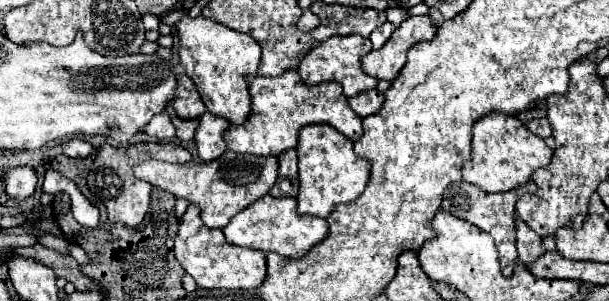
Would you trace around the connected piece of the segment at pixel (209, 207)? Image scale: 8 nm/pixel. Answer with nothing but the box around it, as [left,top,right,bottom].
[134,152,278,228]

